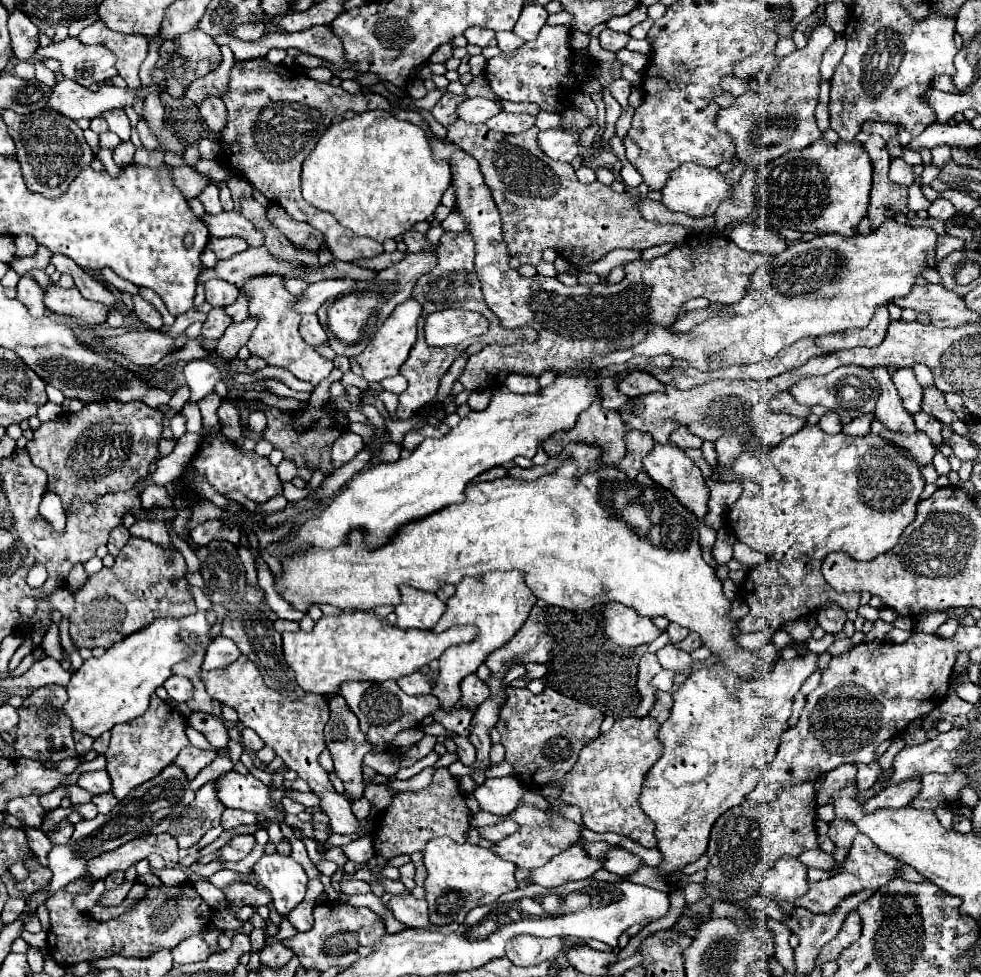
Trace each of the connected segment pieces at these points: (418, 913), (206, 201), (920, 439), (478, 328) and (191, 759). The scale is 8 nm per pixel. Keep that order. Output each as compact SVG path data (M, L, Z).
M411 894L405 896L393 896L389 900L389 908L393 916L403 922L409 928L431 928L429 922L429 908L425 900L417 900Z
M209 184L201 194L199 194L199 200L203 202L207 214L221 214L223 208L221 208L221 202L219 202L219 188L215 184Z
M873 422L871 424L871 432L873 434L877 434L877 436L881 436L881 438L885 438L885 440L889 440L889 442L893 442L893 444L897 444L897 446L907 446L911 452L913 452L913 456L917 458L917 462L919 462L919 466L925 466L925 464L931 464L933 462L933 456L935 456L935 448L933 448L933 444L931 444L931 440L923 434L923 432L917 432L917 436L913 434L913 436L901 436L901 434L897 434L897 432L891 432L891 430L887 430L881 422Z
M441 310L431 314L425 320L425 340L429 346L455 346L461 340L467 340L487 332L489 324L481 314L463 310Z
M185 746L177 758L175 764L181 766L187 774L187 778L195 778L207 764L211 764L217 756L217 750L201 750L201 748L193 748L193 746Z

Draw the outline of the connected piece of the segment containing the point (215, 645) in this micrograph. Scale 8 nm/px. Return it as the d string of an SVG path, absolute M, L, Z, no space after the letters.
M217 636L217 638L207 646L207 654L205 654L205 660L203 660L201 670L207 670L207 672L209 672L209 670L225 668L225 666L229 666L231 662L235 662L239 656L241 656L241 652L239 652L239 648L235 646L233 640Z

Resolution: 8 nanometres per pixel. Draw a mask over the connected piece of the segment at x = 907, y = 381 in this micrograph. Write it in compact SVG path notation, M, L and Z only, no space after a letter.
M899 368L897 372L893 372L893 382L895 382L895 388L901 396L901 402L903 406L915 414L915 412L921 412L921 398L923 398L923 386L917 382L915 378L915 372L909 370L909 368Z

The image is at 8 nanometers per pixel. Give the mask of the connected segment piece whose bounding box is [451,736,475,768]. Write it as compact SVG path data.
M463 736L451 738L451 740L457 744L457 754L459 754L459 760L461 760L465 766L473 768L473 766L475 766L475 748L473 748L473 744L471 744L467 738L463 738Z

